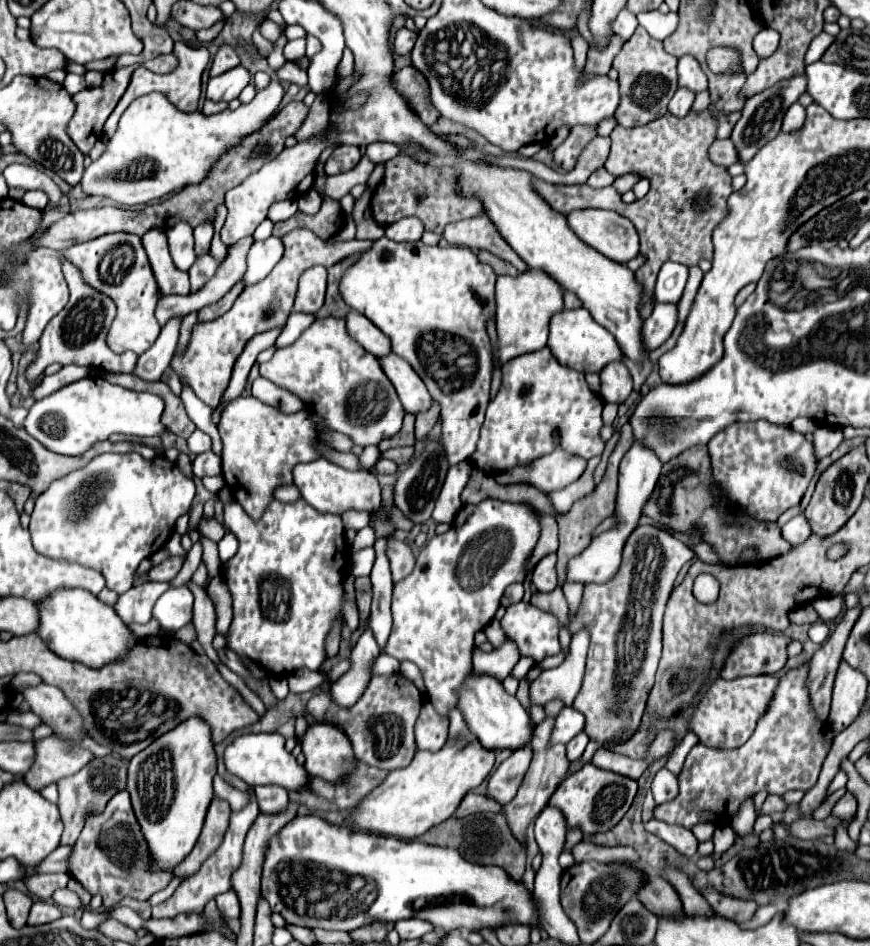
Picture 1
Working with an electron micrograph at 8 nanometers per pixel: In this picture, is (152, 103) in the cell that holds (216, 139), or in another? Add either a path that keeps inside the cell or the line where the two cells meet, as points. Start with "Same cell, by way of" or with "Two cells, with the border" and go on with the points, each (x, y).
Same cell, by way of (210, 141)

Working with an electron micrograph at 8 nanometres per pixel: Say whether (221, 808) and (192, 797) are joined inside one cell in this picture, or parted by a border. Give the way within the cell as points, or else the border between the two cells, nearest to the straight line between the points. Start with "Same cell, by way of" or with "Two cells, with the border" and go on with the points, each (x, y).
Two cells, with the border (174, 871), (192, 853), (201, 835), (210, 803), (215, 797)

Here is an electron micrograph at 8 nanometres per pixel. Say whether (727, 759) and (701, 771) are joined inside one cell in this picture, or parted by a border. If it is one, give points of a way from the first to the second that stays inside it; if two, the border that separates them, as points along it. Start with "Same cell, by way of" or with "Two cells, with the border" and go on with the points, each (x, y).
Same cell, by way of (714, 766)

